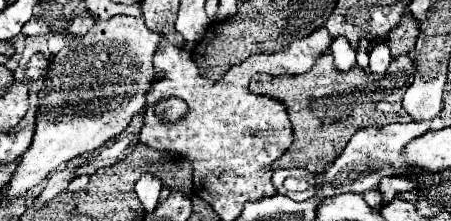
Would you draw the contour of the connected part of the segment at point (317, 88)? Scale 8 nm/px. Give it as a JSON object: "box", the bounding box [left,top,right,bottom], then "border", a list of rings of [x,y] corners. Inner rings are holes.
{"box":[250,54,414,174],"border":[[[332,54],[320,56],[318,62],[314,64],[314,68],[306,74],[300,74],[300,76],[254,74],[252,82],[250,82],[250,92],[282,100],[288,108],[288,116],[290,116],[290,122],[294,128],[294,144],[290,146],[290,150],[282,158],[278,158],[274,162],[274,166],[276,168],[306,168],[306,170],[318,174],[318,172],[326,170],[326,164],[332,164],[332,160],[336,160],[342,154],[350,136],[358,128],[366,128],[366,126],[368,128],[382,128],[382,126],[388,126],[394,122],[412,122],[408,112],[404,112],[404,108],[402,108],[402,96],[404,96],[406,88],[412,84],[412,80],[414,80],[414,62],[410,56],[394,58],[390,62],[390,68],[382,76],[374,76],[374,72],[360,68],[358,64],[354,64],[348,72],[340,72],[334,66]]]}

